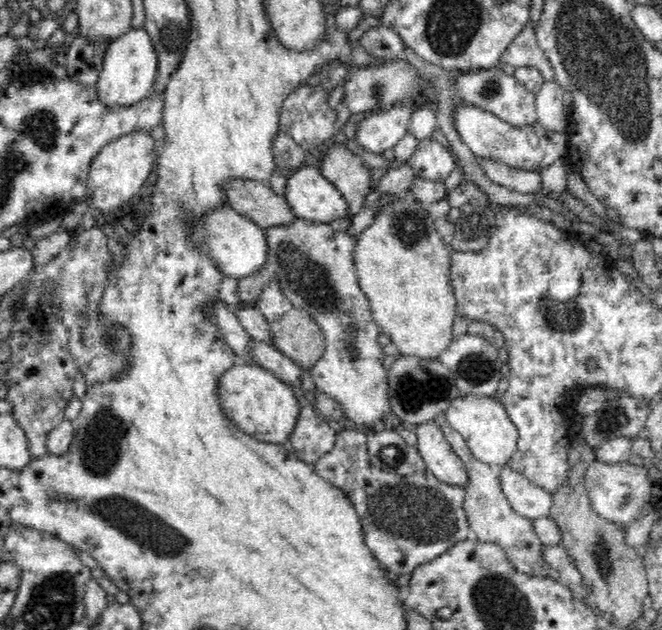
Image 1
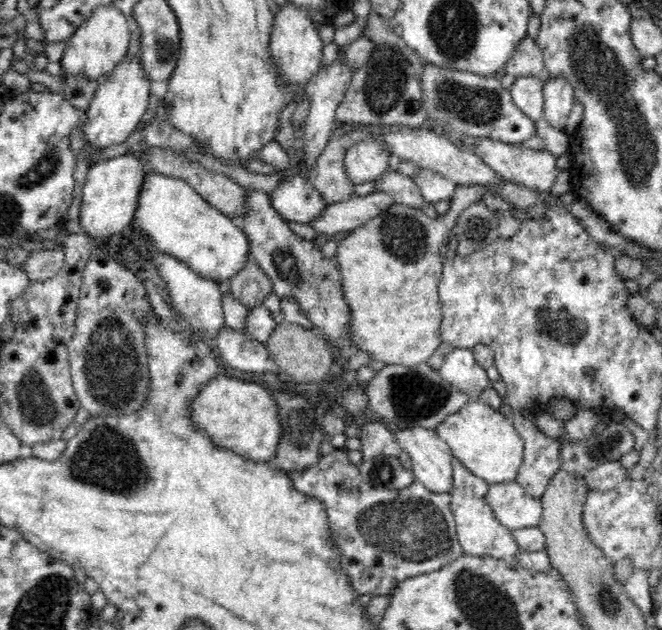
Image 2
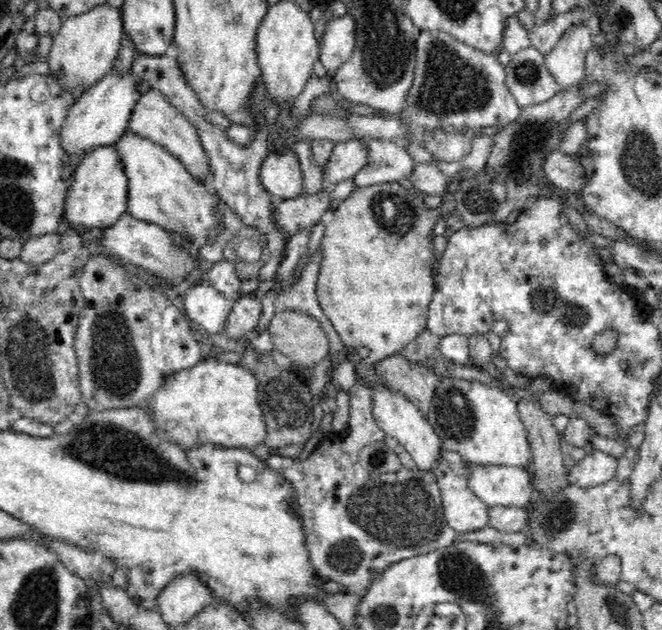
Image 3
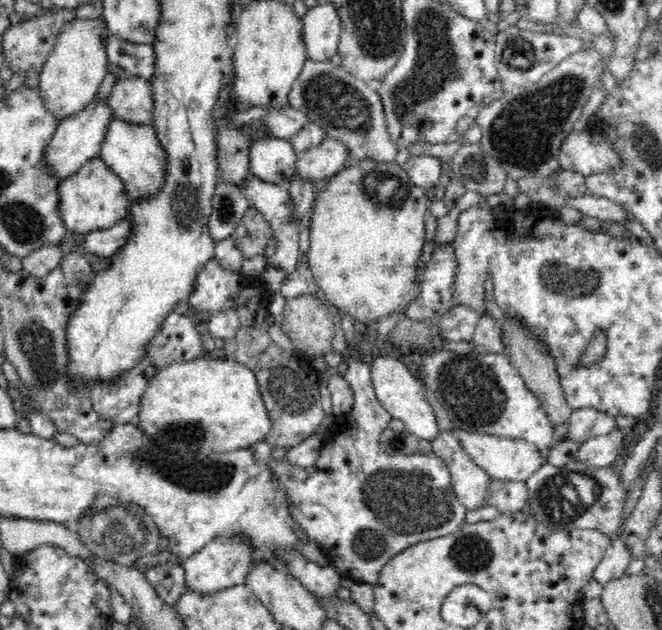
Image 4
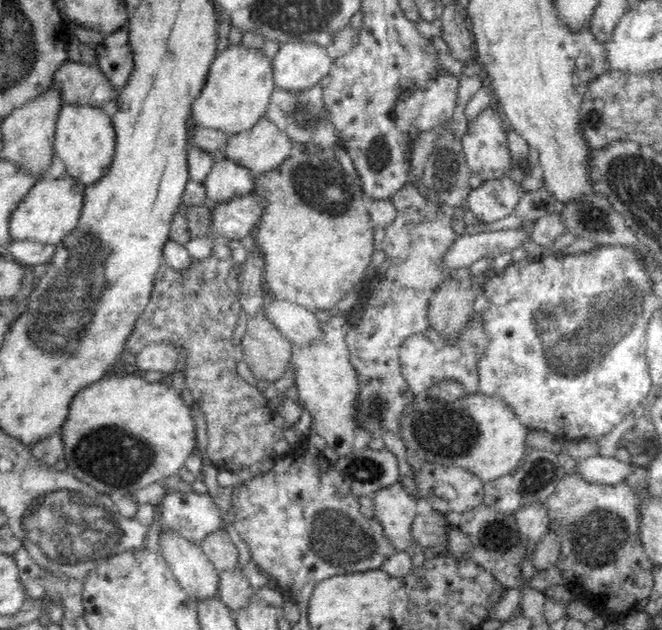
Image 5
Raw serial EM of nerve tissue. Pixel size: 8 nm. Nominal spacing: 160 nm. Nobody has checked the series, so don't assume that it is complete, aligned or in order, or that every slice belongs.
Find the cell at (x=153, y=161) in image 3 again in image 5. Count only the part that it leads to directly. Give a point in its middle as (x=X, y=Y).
(x=85, y=141)

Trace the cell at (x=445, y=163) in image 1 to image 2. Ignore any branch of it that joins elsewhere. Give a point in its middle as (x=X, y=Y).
(x=432, y=186)

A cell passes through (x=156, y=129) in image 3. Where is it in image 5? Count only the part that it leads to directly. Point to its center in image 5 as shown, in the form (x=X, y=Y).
(x=81, y=84)

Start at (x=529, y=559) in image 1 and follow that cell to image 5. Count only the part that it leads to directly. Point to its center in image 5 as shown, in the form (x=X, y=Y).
(x=394, y=506)

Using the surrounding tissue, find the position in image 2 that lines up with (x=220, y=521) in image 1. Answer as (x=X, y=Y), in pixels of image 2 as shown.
(x=222, y=533)

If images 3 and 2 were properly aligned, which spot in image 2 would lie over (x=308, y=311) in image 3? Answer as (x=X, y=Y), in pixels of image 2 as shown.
(x=305, y=329)

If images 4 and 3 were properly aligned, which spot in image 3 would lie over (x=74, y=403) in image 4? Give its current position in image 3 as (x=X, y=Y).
(x=56, y=402)

